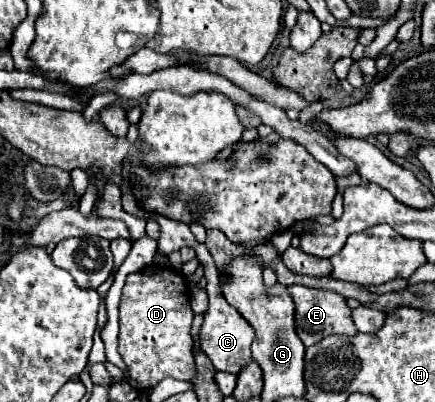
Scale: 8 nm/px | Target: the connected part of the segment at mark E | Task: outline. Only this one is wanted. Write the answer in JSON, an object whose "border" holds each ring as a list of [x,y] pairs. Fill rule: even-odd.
{"border":[[[291,285],[287,287],[287,291],[295,303],[295,329],[305,347],[319,343],[323,337],[333,335],[333,333],[337,335],[355,335],[357,333],[351,321],[351,309],[347,307],[345,297],[331,293],[331,291],[323,291],[323,289],[307,289],[303,285]]]}

